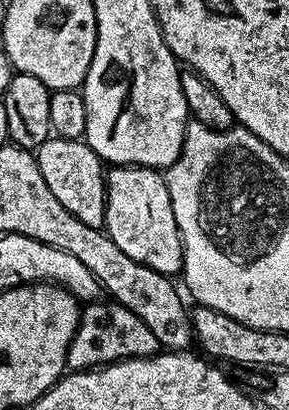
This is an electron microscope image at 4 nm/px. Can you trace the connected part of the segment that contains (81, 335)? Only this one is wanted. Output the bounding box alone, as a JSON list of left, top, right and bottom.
[66,299,159,373]

